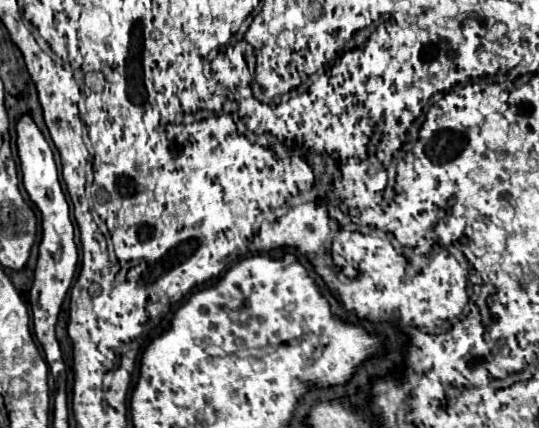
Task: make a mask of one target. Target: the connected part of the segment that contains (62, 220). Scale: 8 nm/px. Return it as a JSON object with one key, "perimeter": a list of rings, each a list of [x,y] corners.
{"perimeter":[[[23,115],[17,123],[17,151],[21,159],[21,173],[23,173],[23,187],[29,199],[41,211],[41,243],[37,255],[37,267],[33,275],[33,285],[29,291],[29,303],[33,311],[33,331],[37,341],[45,351],[45,361],[50,373],[58,377],[65,372],[63,355],[57,339],[55,339],[55,323],[61,311],[61,303],[73,283],[75,267],[77,267],[77,247],[73,241],[73,223],[69,219],[69,205],[59,185],[59,174],[53,151],[45,141],[43,133],[37,129],[29,115]]]}

